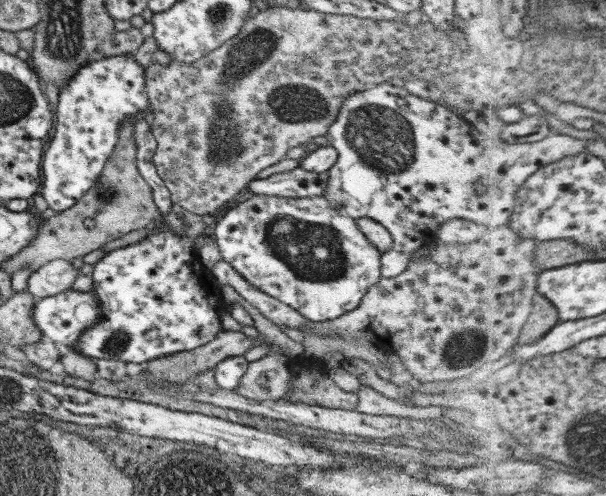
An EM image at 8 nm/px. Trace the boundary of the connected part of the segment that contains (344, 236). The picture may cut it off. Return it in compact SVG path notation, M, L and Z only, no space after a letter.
M255 194L230 209L215 224L214 230L223 261L231 264L251 286L294 308L308 321L330 321L355 310L368 290L382 277L382 254L359 230L356 219L336 211L324 198Z

